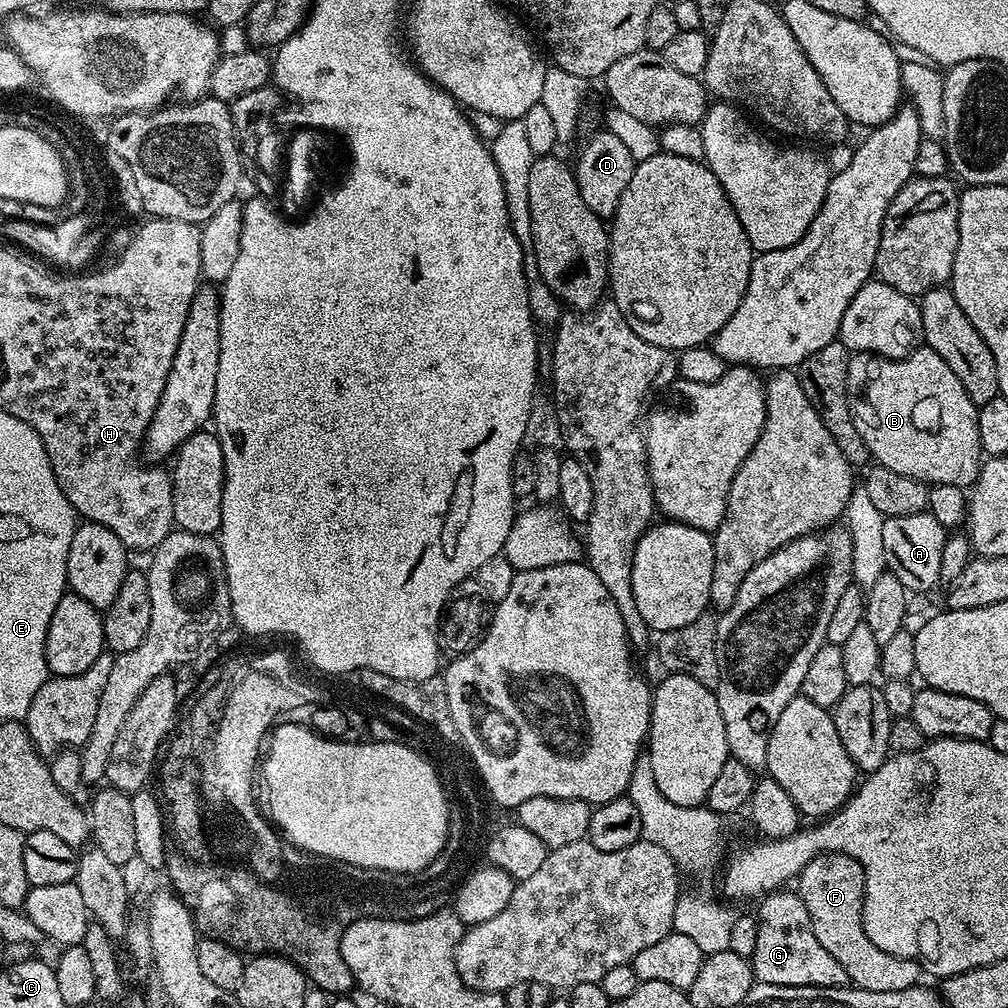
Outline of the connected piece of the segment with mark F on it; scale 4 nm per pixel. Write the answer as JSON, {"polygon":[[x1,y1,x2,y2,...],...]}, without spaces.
{"polygon":[[825,850,820,856,800,869,798,895,810,914,814,938,846,970,849,981,862,990,893,992,917,987,921,983,922,969,914,960,898,958,878,950,864,929,864,871,862,866,844,852]]}

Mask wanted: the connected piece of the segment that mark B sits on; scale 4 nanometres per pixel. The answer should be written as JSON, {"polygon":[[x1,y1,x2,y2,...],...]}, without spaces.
{"polygon":[[921,346,901,360,888,360,870,352,853,352,848,358,848,405,854,426,866,442,868,455,883,468,894,470,906,478,922,480,931,486,945,484,968,490,976,483,982,463,978,438,978,405,966,394,966,386,934,350]]}

